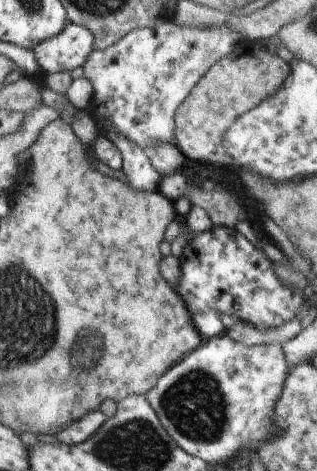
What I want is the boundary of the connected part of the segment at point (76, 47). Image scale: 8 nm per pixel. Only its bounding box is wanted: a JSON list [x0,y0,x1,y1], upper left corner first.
[32,22,94,73]

